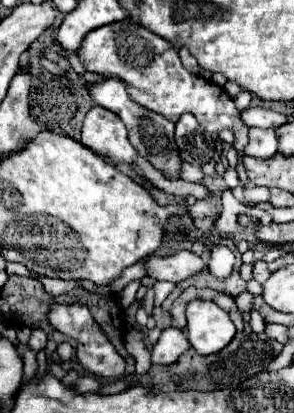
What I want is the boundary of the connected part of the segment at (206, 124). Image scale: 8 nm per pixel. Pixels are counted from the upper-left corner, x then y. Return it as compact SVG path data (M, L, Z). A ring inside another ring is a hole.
M129 20L101 26L85 36L75 56L87 72L123 80L127 84L129 98L143 108L157 112L171 122L177 122L181 114L191 112L207 132L221 132L229 128L235 134L235 150L239 154L245 150L249 128L243 124L231 96L205 78L187 72L173 46L147 28L141 28Z

